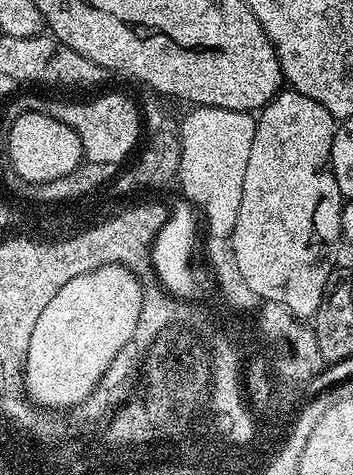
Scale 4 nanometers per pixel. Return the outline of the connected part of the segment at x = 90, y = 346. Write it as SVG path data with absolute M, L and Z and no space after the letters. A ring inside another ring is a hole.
M109 265L102 273L103 284L107 287L107 292L103 289L103 284L97 278L80 278L73 280L67 284L65 290L59 292L58 299L49 302L45 306L44 312L37 319L33 326L32 337L29 338L28 354L23 362L23 380L26 384L26 399L32 400L31 404L42 409L64 409L66 406L74 406L82 403L87 396L90 396L94 389L98 386L100 380L106 373L107 367L113 362L114 356L123 347L125 343L129 343L134 338L134 331L137 327L137 320L141 313L141 288L138 285L138 280L135 277L130 267L123 267L121 265Z

